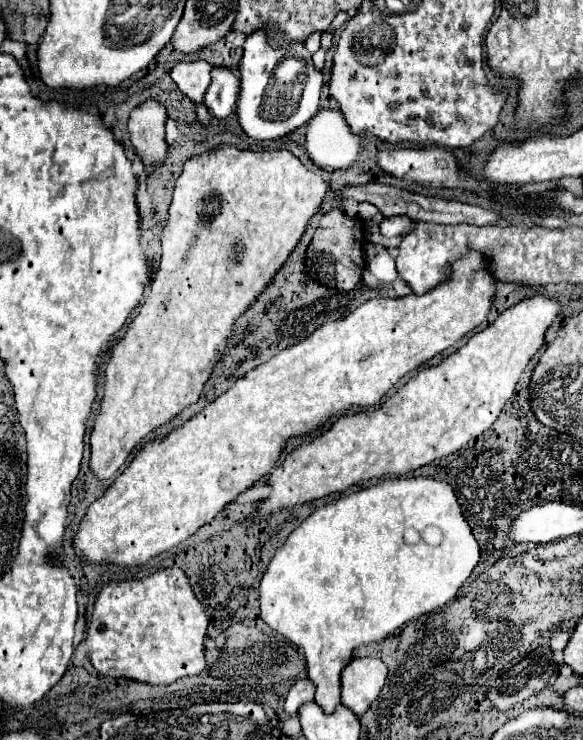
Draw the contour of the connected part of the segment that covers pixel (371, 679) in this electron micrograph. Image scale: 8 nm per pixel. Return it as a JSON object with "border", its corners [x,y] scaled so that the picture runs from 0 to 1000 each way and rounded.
{"border":[[[605,889],[595,903],[585,905],[585,949],[612,968],[623,965],[664,916],[664,903],[650,889]]]}

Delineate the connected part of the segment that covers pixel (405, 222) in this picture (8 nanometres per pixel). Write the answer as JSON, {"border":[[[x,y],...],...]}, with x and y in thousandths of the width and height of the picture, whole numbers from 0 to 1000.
{"border":[[[698,292],[662,293],[648,305],[657,319],[669,322],[690,316],[707,299]]]}

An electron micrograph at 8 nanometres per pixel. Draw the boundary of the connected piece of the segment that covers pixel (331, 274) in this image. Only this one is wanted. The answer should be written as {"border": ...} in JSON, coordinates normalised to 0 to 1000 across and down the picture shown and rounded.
{"border":[[[578,281],[554,292],[554,300],[540,311],[540,319],[527,335],[527,365],[540,378],[547,378],[547,384],[561,389],[578,389],[578,392],[602,392],[612,386],[626,362],[623,308],[626,303],[616,295],[599,295]]]}

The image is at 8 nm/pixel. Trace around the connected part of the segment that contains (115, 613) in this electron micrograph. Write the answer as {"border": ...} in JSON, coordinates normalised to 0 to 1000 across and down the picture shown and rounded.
{"border":[[[293,765],[249,781],[187,786],[170,797],[160,822],[160,835],[146,859],[149,884],[156,889],[160,903],[173,914],[221,916],[266,927],[297,924],[314,914],[334,914],[352,905],[355,895],[348,865],[355,859],[355,843],[355,830],[345,814],[334,808],[317,773],[304,765]]]}

